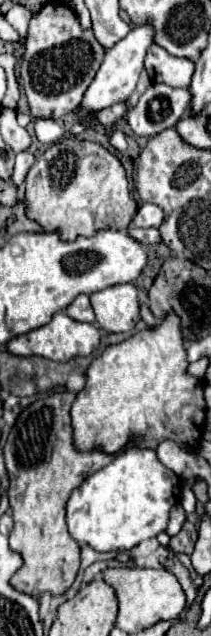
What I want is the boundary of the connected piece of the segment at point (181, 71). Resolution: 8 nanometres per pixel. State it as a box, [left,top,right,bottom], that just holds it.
[146,45,194,87]

